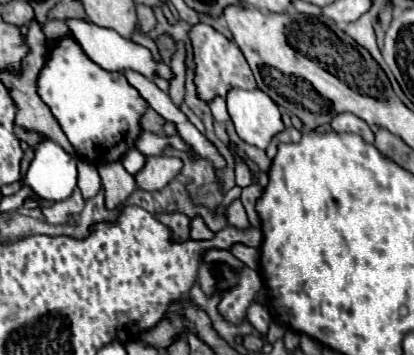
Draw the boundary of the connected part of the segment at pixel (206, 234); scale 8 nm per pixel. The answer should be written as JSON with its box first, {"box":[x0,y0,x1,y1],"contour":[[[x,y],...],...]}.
{"box":[190,220,212,240],"contour":[[[192,220],[192,232],[190,232],[190,238],[192,238],[192,240],[210,240],[210,238],[212,238],[212,232],[206,230],[206,228],[202,226],[200,220]]]}

